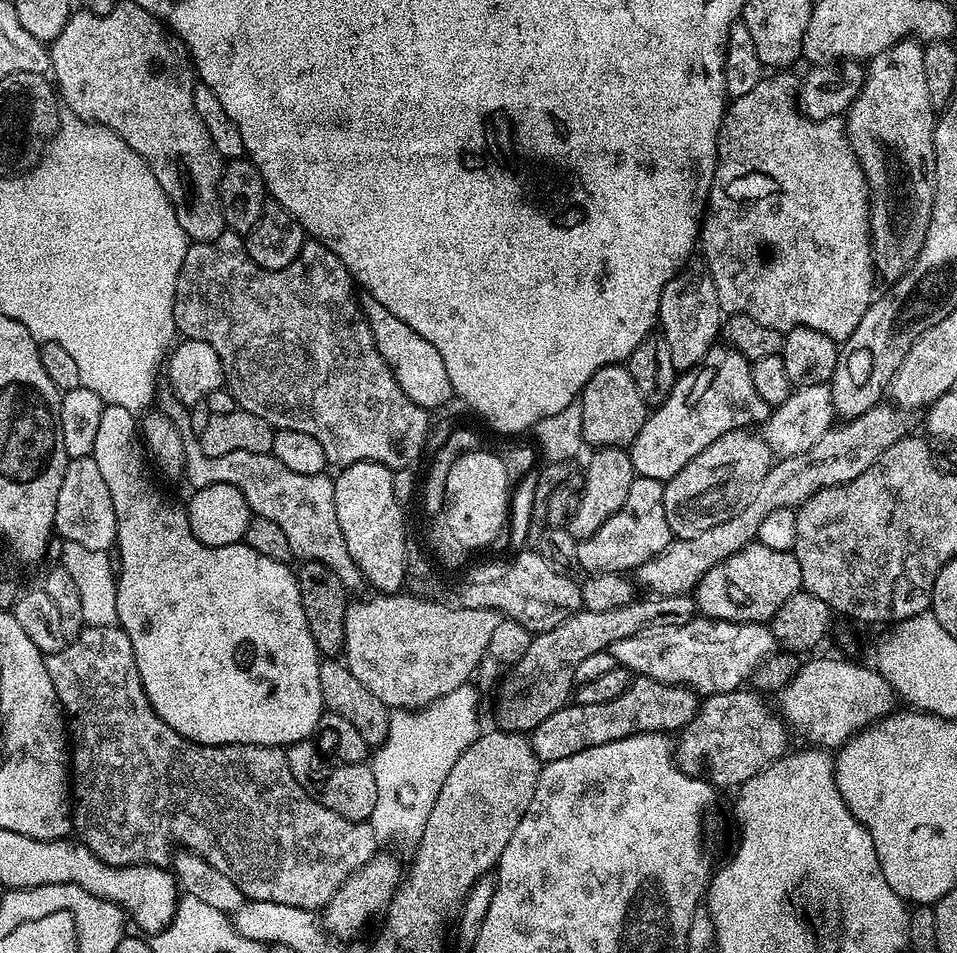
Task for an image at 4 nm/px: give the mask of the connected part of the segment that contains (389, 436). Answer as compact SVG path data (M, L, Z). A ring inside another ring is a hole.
M225 230L221 236L210 242L205 244L196 242L189 247L184 259L183 275L186 280L188 276L189 286L200 295L200 300L204 303L204 309L200 312L201 318L217 320L220 323L216 332L207 333L206 339L210 346L214 346L214 350L218 354L218 358L224 367L226 388L231 392L241 409L252 415L260 415L261 418L268 420L276 428L293 428L294 430L302 430L306 434L314 434L314 438L318 438L319 444L322 445L322 450L326 450L326 458L329 465L332 466L343 466L363 460L378 462L393 470L415 465L415 460L419 458L420 451L423 450L424 443L428 440L429 413L422 406L415 404L402 390L402 386L398 386L390 366L384 361L380 351L377 350L374 334L368 325L368 318L364 314L363 307L358 303L358 296L356 300L355 294L352 293L352 288L354 289L352 276L338 258L338 254L334 254L318 241L309 239L302 246L298 258L294 258L294 262L290 262L290 266L286 266L282 270L266 270L252 261L244 245L244 236L241 233Z

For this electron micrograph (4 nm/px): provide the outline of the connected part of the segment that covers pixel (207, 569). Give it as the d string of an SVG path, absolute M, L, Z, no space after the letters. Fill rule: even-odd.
M109 404L102 410L102 419L98 425L98 435L94 441L91 457L98 464L103 481L109 486L110 496L114 502L117 515L117 536L115 547L120 548L118 556L118 575L116 593L118 594L118 624L124 629L133 646L133 656L137 660L138 674L142 678L142 686L148 695L148 701L163 719L165 724L187 740L195 744L271 744L287 746L299 740L309 739L315 733L322 713L325 711L322 690L318 682L318 670L322 659L314 646L314 638L308 629L306 614L302 610L300 585L296 582L293 569L288 564L274 562L274 558L266 558L258 554L258 550L241 542L215 548L206 546L194 538L188 525L188 514L183 507L175 508L172 504L156 498L156 488L148 484L144 469L140 468L140 452L142 453L142 437L138 427L137 413L126 410L122 406Z

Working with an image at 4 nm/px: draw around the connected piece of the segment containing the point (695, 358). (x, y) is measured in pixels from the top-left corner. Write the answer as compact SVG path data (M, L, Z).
M685 267L672 276L660 295L658 328L666 338L666 346L670 346L670 362L680 374L699 366L722 332L718 290L712 276L703 267L692 267Z

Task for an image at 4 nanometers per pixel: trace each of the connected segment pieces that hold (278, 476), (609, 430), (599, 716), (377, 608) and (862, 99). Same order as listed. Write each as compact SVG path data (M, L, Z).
M244 449L236 450L236 464L208 464L206 454L199 450L189 451L184 461L184 476L192 483L193 489L205 488L211 484L234 486L244 495L255 515L270 518L270 522L278 522L278 526L282 526L282 531L290 541L292 555L297 561L317 560L330 566L330 570L334 570L334 574L338 574L338 578L342 578L345 588L349 590L365 587L364 575L361 574L360 567L356 565L354 558L350 558L350 550L346 550L346 540L342 538L342 530L338 526L338 514L334 510L334 486L331 475L294 474L294 470L286 470L286 466L282 466L282 462L278 462L273 455L254 453Z
M623 363L608 364L595 372L578 397L578 407L582 410L584 443L596 448L628 448L638 438L638 430L648 421L650 411L631 371Z
M640 676L633 679L628 688L618 694L612 701L596 705L569 702L563 708L554 710L554 714L550 714L550 718L538 722L538 726L532 729L530 733L532 749L541 762L547 762L570 758L570 754L578 754L590 746L602 746L606 742L621 740L627 736L632 736L635 732L672 734L686 727L695 718L696 710L700 707L701 701L701 697L696 692L682 684L667 684L662 681L652 680L650 677Z
M371 594L365 600L353 599L346 610L346 618L344 619L344 651L342 653L343 663L347 664L350 674L354 674L354 678L358 678L358 682L362 682L362 686L366 686L366 690L370 690L370 694L374 694L374 698L382 698L382 702L390 710L421 710L428 704L434 702L438 698L442 698L444 694L449 694L463 684L469 683L477 675L477 669L480 667L481 661L484 660L488 647L490 646L490 638L494 635L494 629L498 627L498 622L502 616L494 608L479 608L478 610L470 610L462 608L455 603L439 604L435 598L425 598L423 595L413 594Z
M907 38L880 52L867 65L868 77L846 111L846 135L852 153L862 166L870 189L868 226L872 238L872 263L879 275L895 282L907 272L918 258L926 242L932 217L932 194L936 182L936 147L934 130L938 119L937 109L926 86L926 66L923 51L915 39Z

